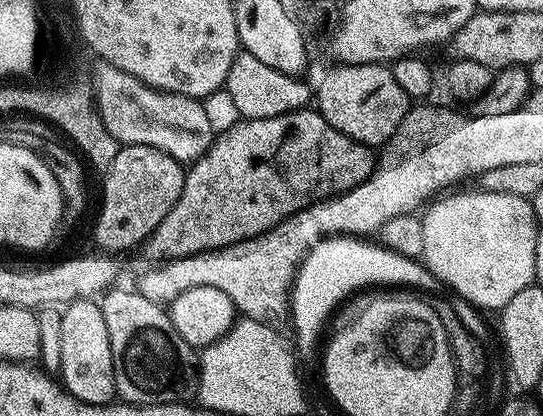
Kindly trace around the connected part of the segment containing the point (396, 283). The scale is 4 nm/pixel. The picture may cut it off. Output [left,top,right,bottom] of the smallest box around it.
[292,235,436,317]

